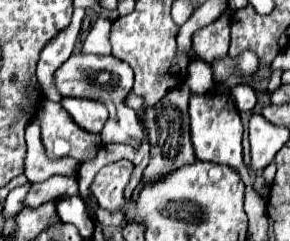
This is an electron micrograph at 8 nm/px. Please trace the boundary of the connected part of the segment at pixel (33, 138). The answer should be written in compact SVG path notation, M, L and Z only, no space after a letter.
M34 119L26 127L25 141L27 144L27 158L25 158L25 176L29 182L43 182L51 178L53 174L63 176L77 176L79 162L75 158L61 158L61 160L49 160L43 152L41 141L41 127L37 119Z

